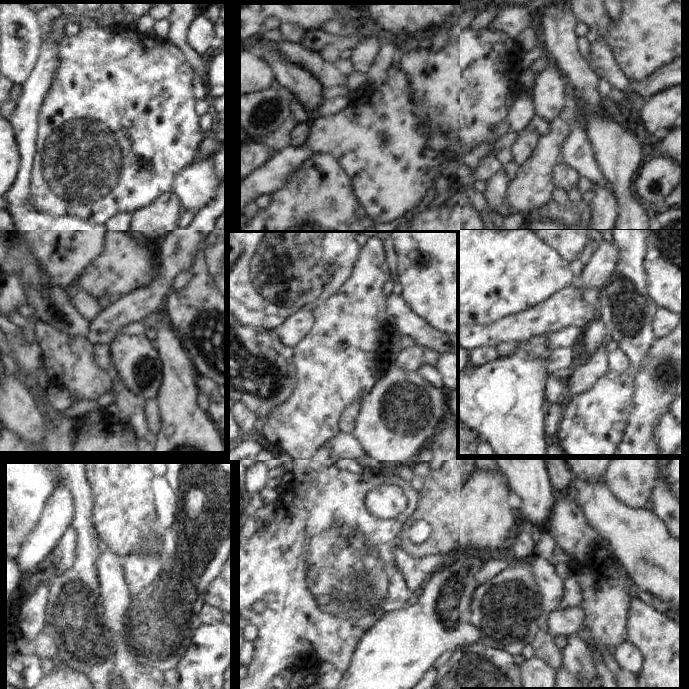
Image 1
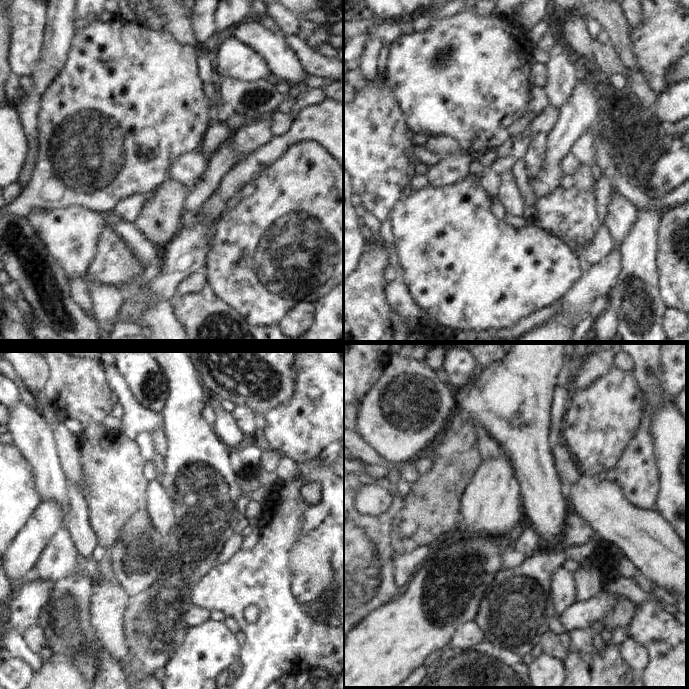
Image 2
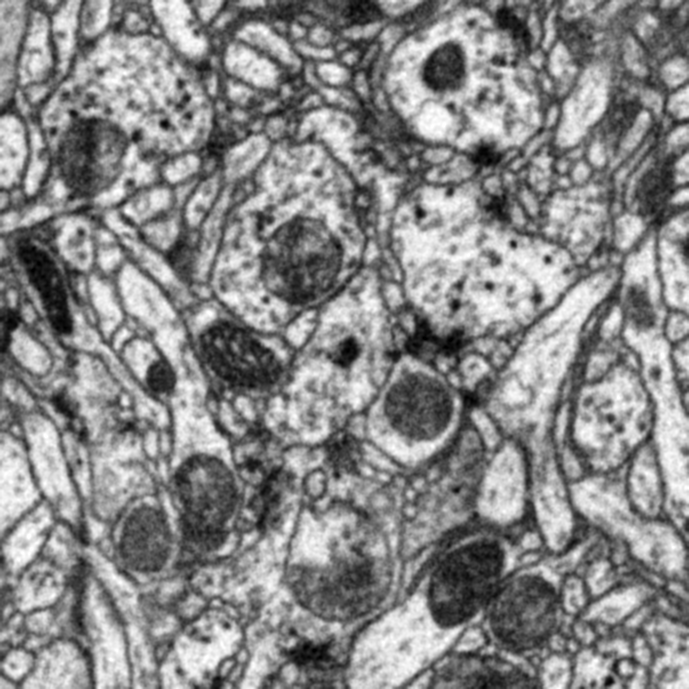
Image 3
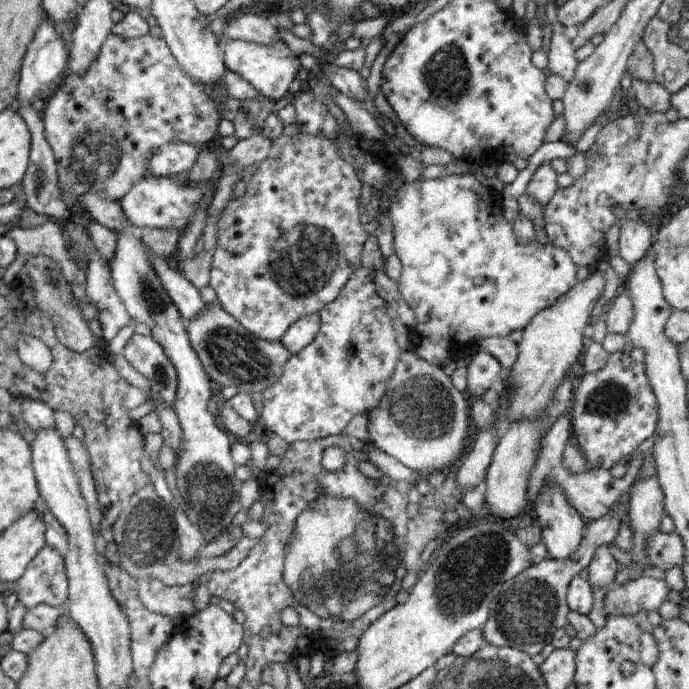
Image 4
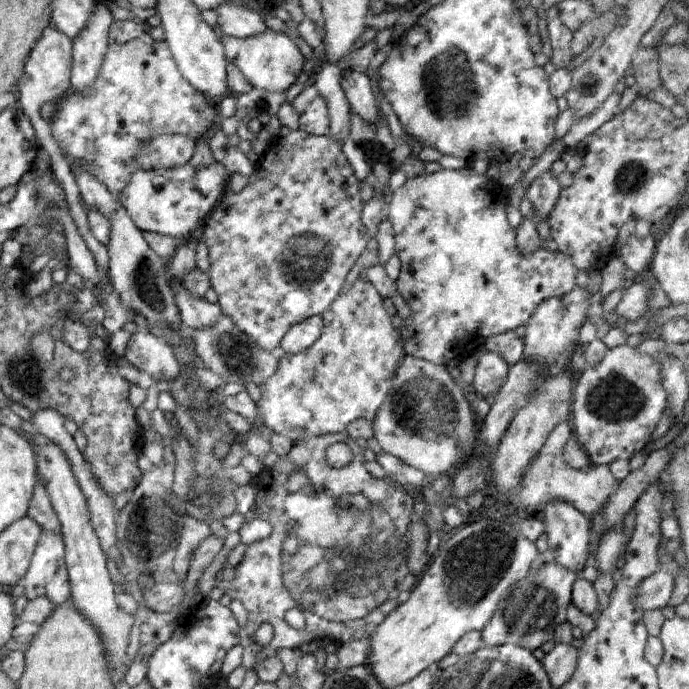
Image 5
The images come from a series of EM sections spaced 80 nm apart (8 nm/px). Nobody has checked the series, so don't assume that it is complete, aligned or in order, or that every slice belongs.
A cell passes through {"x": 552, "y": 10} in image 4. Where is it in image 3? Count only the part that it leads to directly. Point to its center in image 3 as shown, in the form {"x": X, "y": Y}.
{"x": 561, "y": 66}

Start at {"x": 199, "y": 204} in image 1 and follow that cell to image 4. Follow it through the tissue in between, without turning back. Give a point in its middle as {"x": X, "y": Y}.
{"x": 174, "y": 160}

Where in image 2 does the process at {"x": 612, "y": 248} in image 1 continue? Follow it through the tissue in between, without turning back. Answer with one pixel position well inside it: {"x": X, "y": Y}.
{"x": 512, "y": 400}

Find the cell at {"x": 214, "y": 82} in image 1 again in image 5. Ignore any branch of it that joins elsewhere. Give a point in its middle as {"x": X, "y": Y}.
{"x": 272, "y": 62}

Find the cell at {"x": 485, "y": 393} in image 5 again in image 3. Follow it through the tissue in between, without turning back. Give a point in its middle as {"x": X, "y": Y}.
{"x": 474, "y": 368}

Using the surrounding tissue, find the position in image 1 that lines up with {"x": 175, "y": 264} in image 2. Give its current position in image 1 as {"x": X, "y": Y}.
{"x": 172, "y": 262}

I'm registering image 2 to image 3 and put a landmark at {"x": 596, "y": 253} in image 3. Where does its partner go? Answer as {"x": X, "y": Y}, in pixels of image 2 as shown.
{"x": 596, "y": 248}

